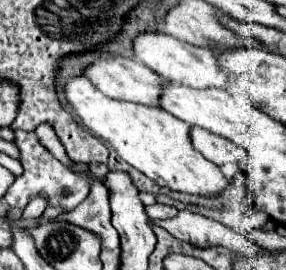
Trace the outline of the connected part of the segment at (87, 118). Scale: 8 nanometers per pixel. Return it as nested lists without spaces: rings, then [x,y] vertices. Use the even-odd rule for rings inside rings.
[[[86,77],[72,79],[68,85],[64,85],[62,93],[68,101],[68,107],[90,131],[106,139],[126,163],[142,171],[156,185],[168,187],[170,191],[204,197],[222,195],[230,187],[230,181],[224,177],[220,167],[204,159],[204,155],[192,147],[190,125],[176,119],[168,111],[102,95]]]

